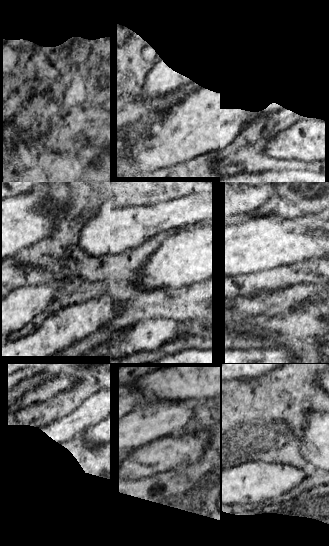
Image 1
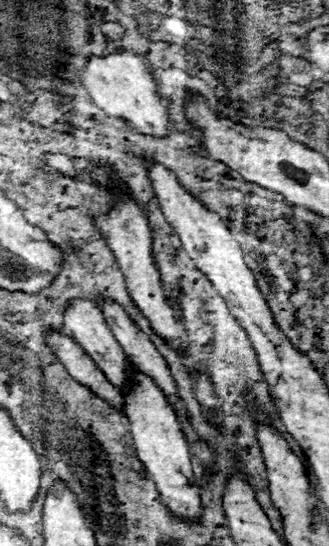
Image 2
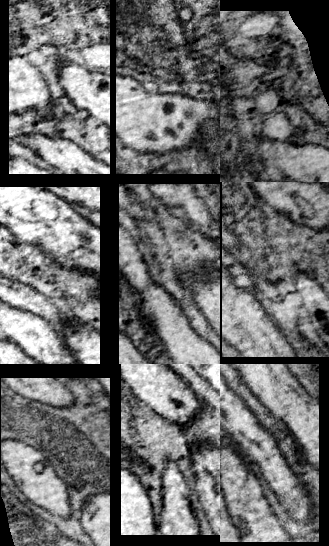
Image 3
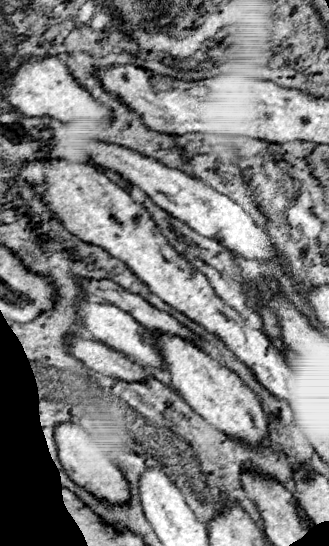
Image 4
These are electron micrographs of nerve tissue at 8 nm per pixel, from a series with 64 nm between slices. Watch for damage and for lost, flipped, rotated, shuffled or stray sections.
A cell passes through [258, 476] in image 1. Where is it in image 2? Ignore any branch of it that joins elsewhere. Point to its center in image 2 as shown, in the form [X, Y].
[16, 469]

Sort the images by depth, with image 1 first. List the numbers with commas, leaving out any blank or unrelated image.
1, 3, 4, 2

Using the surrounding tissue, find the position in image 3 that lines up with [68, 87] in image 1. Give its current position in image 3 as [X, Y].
[269, 84]

